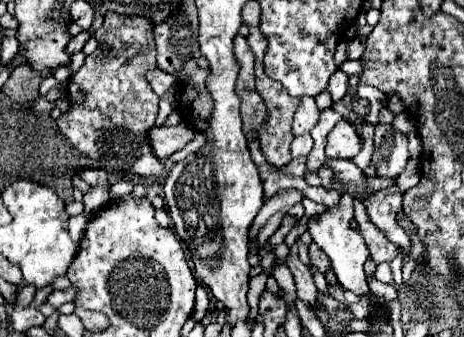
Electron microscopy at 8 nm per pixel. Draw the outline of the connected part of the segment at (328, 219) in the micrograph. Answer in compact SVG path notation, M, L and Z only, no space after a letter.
M343 194L341 204L337 208L329 208L325 214L319 216L319 220L309 220L309 234L313 242L329 256L339 284L357 296L365 296L369 292L369 286L363 272L363 264L369 258L369 250L365 246L363 236L349 226L349 222L353 220L353 212L355 212L353 200L347 194Z

